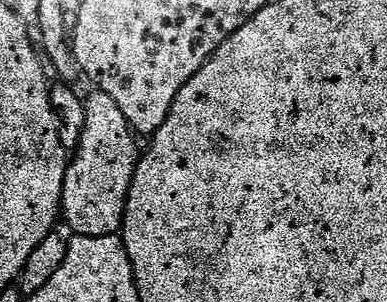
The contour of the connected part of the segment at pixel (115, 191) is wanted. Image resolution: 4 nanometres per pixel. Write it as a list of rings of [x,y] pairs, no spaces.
[[[96,88],[92,93],[87,93],[84,104],[84,132],[81,133],[78,147],[66,168],[60,212],[63,221],[67,222],[72,230],[70,232],[77,237],[118,234],[122,228],[123,216],[126,214],[127,194],[131,188],[131,180],[134,179],[140,150],[138,151],[136,146],[137,139],[133,130],[127,124],[123,112],[113,102],[112,96]]]

